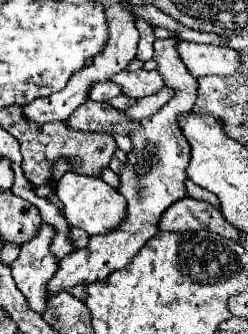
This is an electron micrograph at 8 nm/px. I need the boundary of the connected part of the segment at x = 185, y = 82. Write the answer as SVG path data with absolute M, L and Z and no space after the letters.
M157 39L153 49L153 59L159 63L157 71L165 79L165 85L173 85L173 89L177 89L177 97L173 97L173 101L169 101L155 115L151 115L149 121L141 123L141 131L133 131L129 135L133 149L127 151L127 163L121 165L117 187L117 191L127 201L127 213L123 217L123 223L105 233L103 237L89 237L89 245L85 249L75 249L71 255L65 255L59 261L57 273L45 287L47 299L59 291L69 291L75 285L105 281L113 271L125 269L125 265L129 265L129 261L139 253L139 249L151 237L157 235L157 225L163 211L187 195L185 169L189 165L191 149L189 143L185 143L185 137L181 135L177 115L189 113L195 105L197 79L191 77L183 61L177 57L177 39Z

